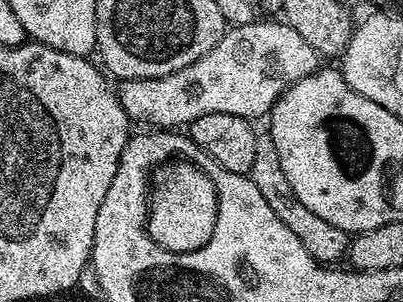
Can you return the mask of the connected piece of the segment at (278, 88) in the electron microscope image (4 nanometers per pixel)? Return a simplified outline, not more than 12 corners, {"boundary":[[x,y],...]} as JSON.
{"boundary":[[289,24],[234,25],[198,61],[120,82],[130,122],[264,118],[319,54]]}

